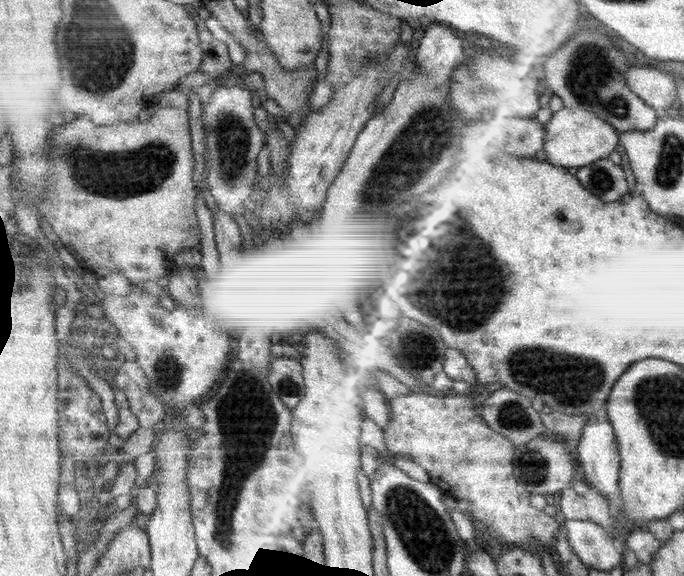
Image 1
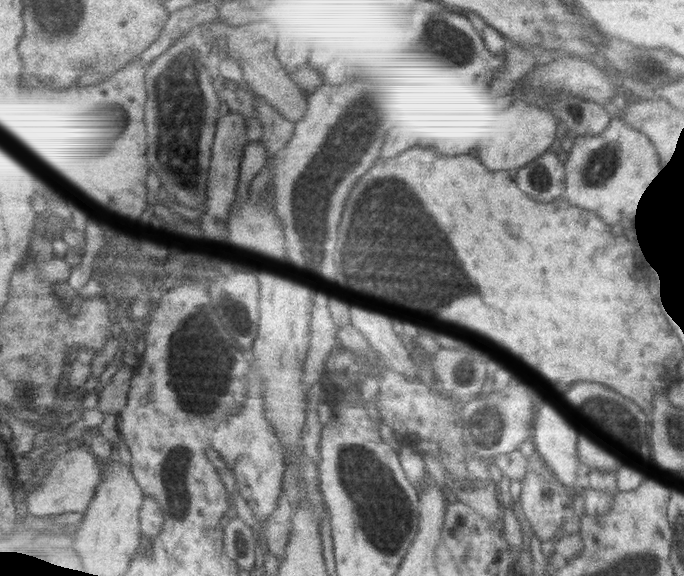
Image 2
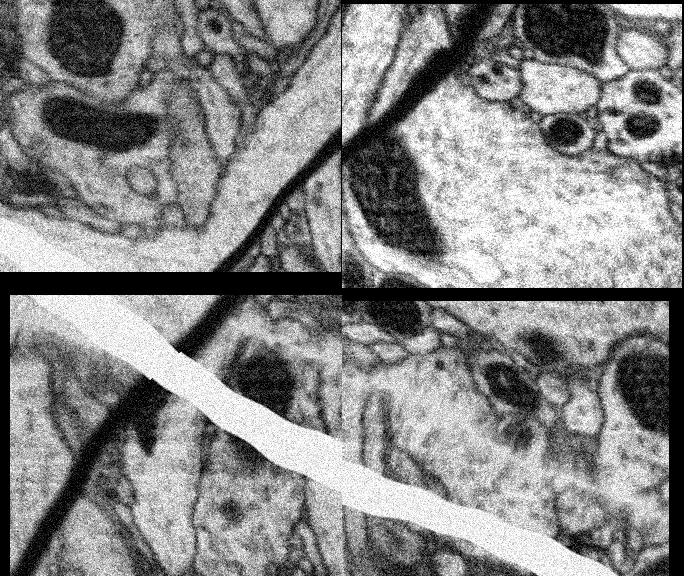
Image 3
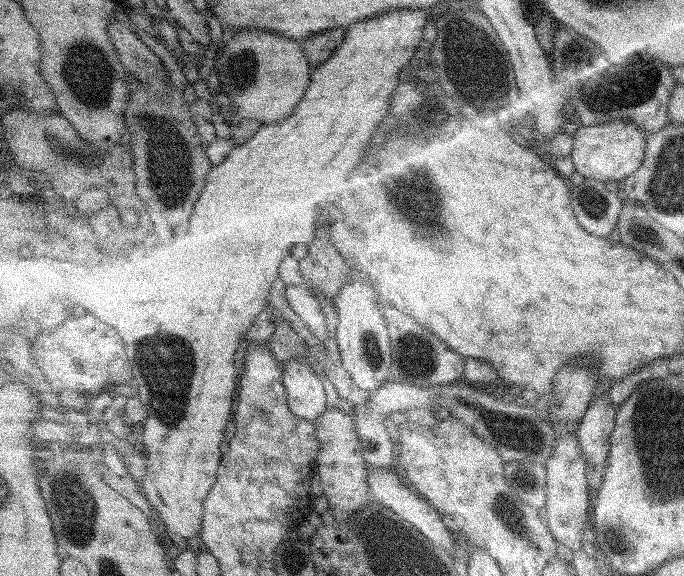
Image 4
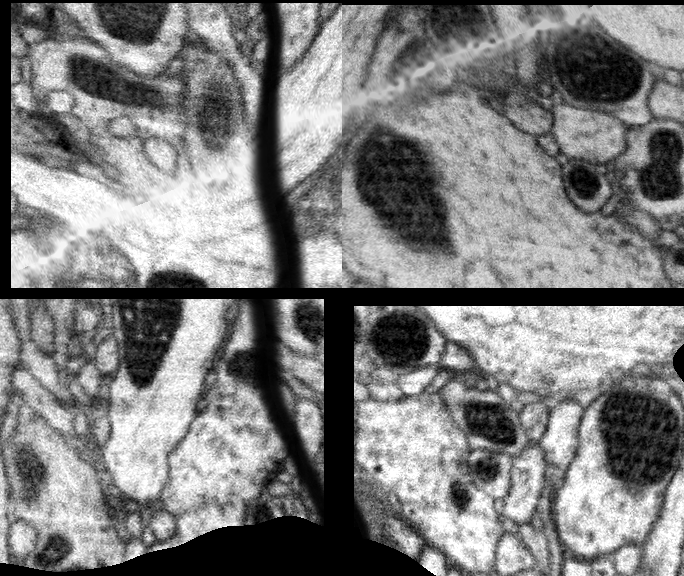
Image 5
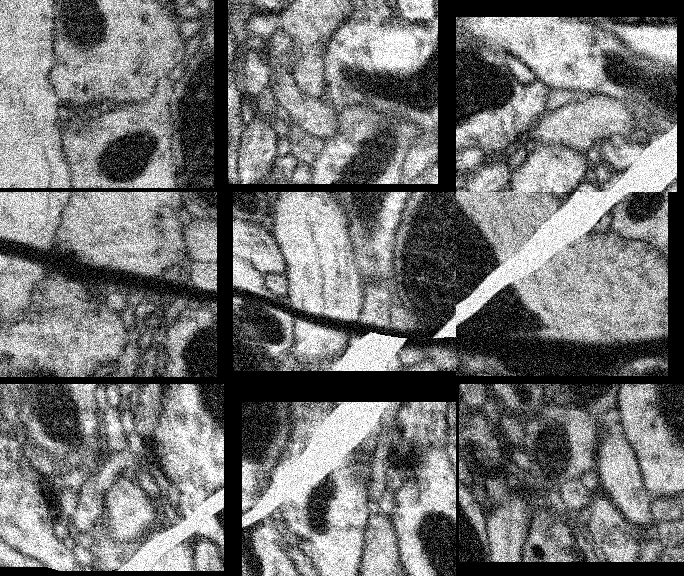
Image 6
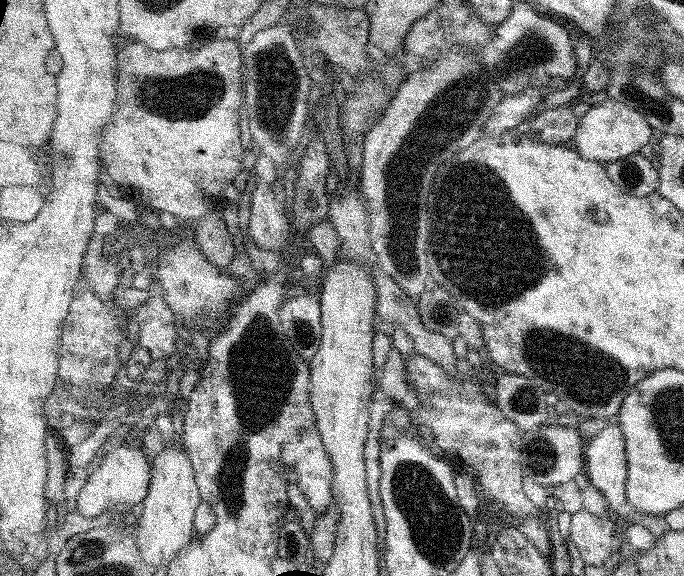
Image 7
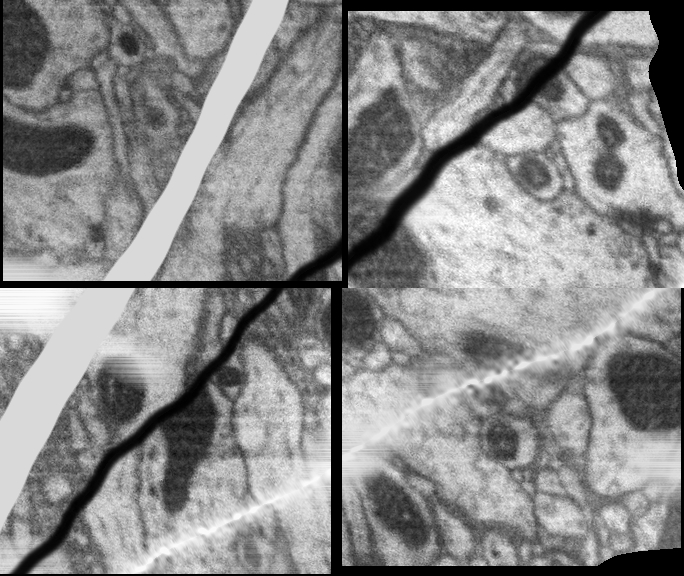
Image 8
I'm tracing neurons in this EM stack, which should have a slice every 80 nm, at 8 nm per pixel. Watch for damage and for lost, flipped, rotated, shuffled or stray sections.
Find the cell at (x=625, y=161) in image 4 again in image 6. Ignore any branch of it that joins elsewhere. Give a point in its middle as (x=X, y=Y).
(x=551, y=173)

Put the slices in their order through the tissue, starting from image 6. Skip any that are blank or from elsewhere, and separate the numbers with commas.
6, 2, 7, 1, 8, 3, 5, 4

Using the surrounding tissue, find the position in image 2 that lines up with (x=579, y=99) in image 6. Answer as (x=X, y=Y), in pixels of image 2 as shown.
(x=550, y=65)

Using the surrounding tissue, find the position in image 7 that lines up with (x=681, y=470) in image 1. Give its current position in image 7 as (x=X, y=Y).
(x=683, y=476)

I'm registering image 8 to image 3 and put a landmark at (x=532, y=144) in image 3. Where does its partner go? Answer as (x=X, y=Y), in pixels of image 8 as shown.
(x=500, y=184)

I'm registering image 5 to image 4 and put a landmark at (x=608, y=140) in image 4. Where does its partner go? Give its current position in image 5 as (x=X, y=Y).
(x=593, y=124)

